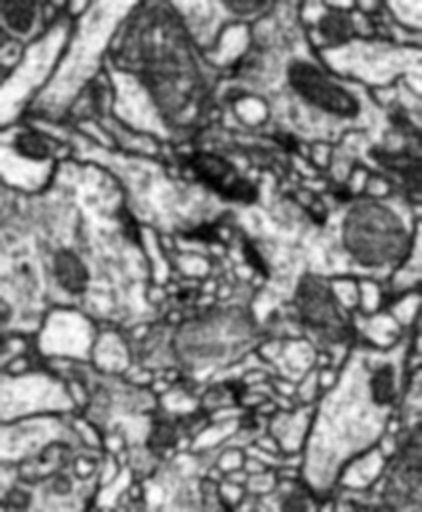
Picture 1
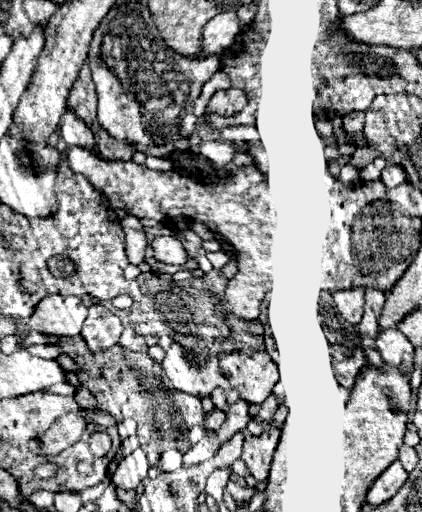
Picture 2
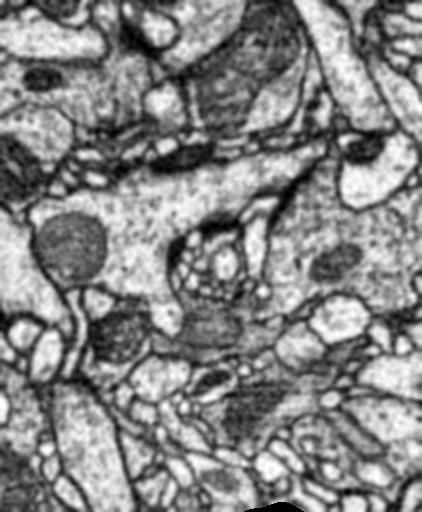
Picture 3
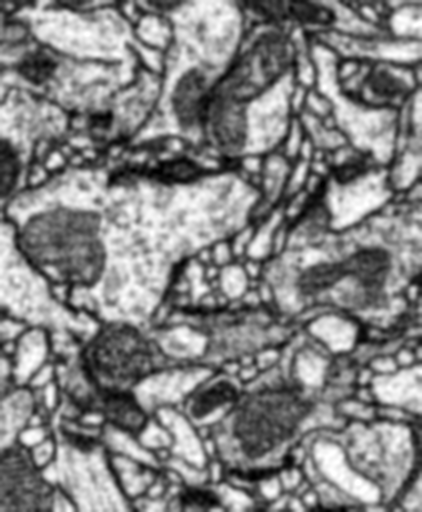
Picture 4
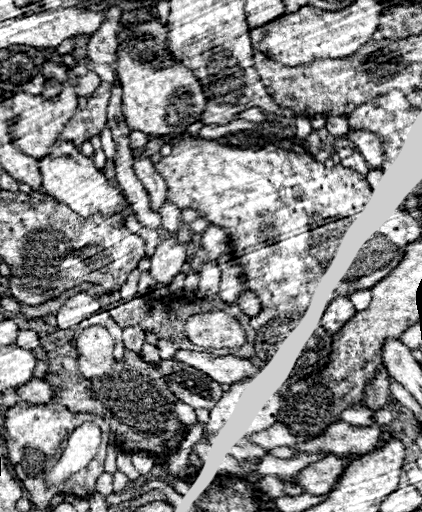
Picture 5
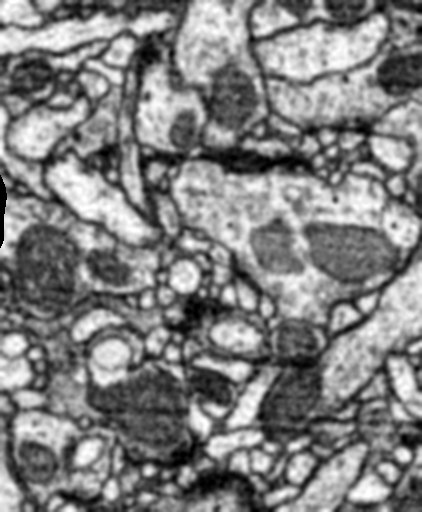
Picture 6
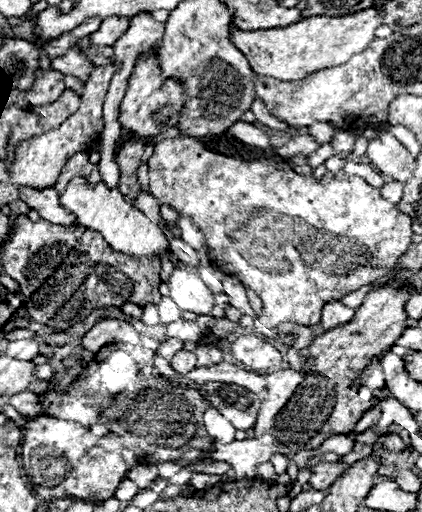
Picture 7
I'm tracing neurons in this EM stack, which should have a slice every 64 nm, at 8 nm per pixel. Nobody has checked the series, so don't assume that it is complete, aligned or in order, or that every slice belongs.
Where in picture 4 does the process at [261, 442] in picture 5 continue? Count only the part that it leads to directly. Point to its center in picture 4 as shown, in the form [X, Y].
[152, 437]

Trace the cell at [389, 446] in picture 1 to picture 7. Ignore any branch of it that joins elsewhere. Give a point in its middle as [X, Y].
[406, 479]

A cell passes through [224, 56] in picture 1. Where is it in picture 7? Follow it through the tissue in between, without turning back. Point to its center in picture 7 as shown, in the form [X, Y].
[257, 11]

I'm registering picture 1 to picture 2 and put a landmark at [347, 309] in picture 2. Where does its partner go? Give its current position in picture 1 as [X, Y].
[344, 298]

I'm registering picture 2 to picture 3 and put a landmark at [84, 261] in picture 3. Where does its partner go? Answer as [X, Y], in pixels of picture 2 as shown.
[366, 259]

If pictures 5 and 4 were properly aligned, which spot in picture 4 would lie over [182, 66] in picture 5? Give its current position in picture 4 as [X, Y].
[229, 86]

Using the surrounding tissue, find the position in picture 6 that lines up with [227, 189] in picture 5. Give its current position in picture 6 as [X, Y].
[228, 212]

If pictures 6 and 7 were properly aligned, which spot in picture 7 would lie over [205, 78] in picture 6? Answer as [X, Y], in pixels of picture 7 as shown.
[196, 60]

